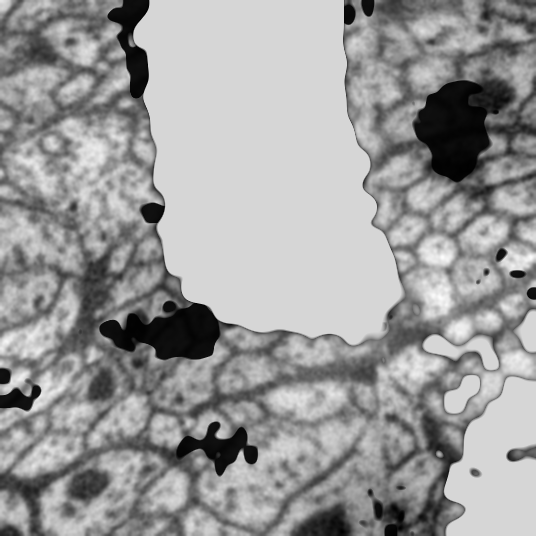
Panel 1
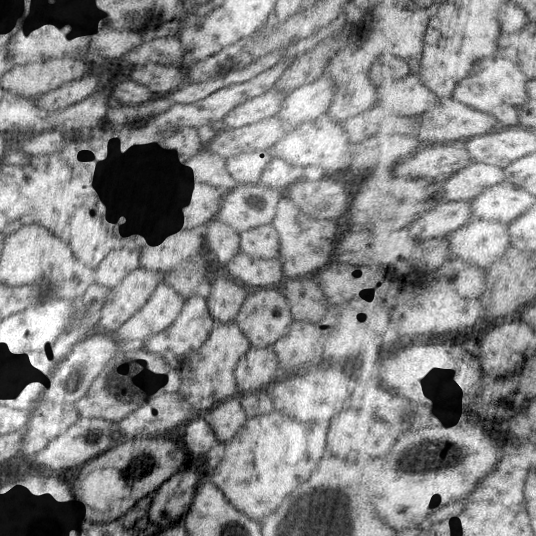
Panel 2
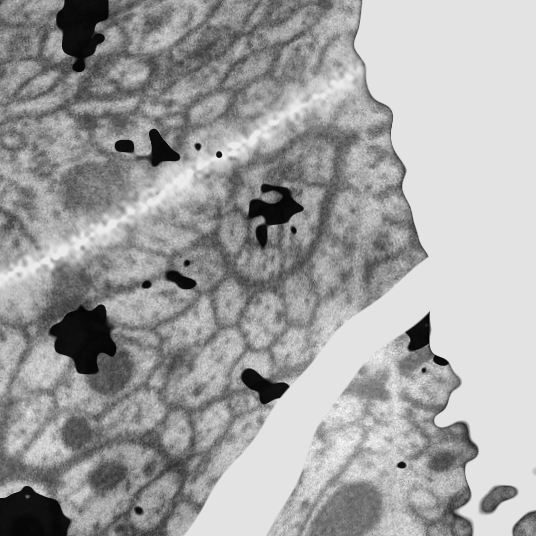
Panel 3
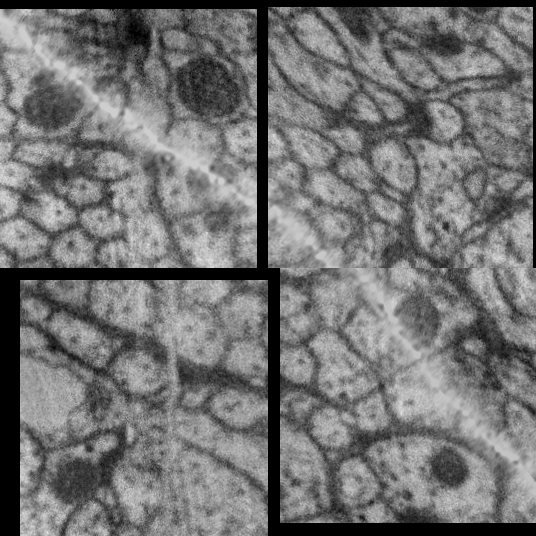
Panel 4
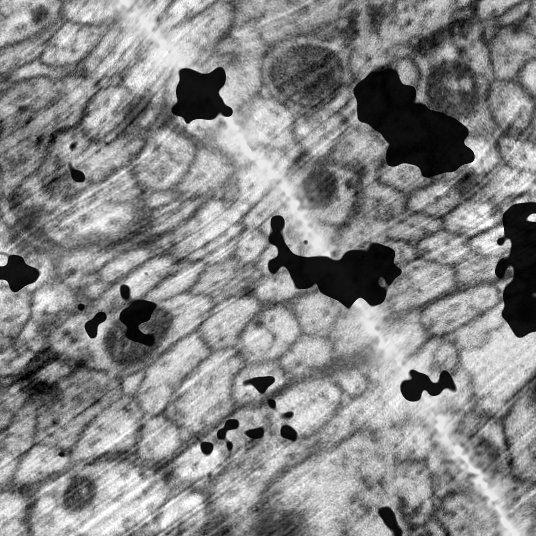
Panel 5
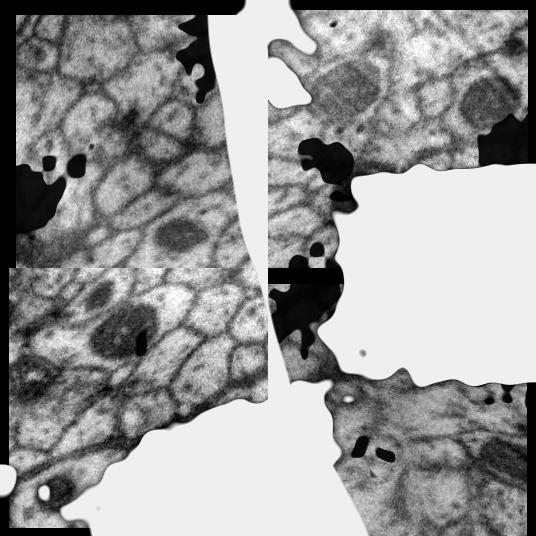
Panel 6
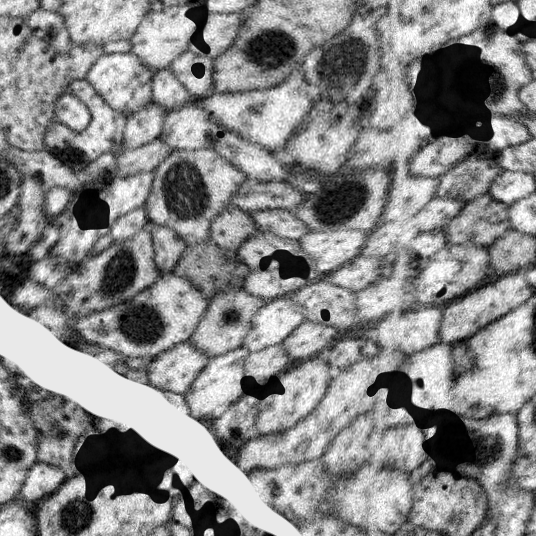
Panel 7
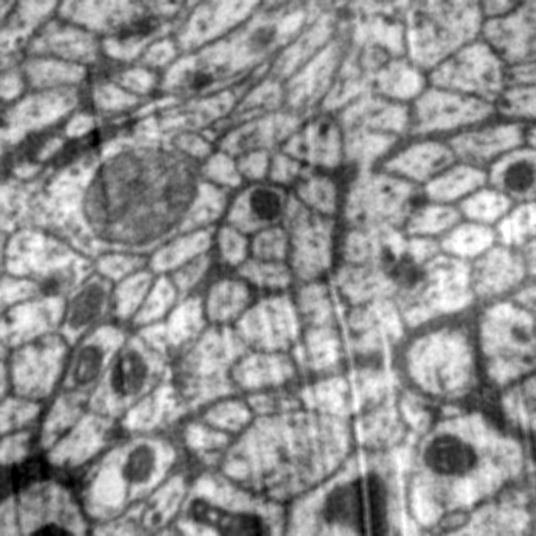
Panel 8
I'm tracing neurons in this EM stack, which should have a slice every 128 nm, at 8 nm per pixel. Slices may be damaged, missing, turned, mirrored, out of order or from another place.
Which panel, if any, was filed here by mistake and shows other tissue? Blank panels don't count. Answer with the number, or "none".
none

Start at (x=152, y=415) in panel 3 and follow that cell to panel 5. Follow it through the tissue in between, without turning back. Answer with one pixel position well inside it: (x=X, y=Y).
(x=117, y=429)

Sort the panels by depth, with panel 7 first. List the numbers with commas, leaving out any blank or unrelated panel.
7, 6, 5, 4, 1, 3, 2, 8

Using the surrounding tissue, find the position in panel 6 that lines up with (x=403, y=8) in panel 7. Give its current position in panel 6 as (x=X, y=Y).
(x=415, y=34)

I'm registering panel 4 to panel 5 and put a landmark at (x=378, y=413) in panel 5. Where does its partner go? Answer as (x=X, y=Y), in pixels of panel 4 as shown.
(x=176, y=426)

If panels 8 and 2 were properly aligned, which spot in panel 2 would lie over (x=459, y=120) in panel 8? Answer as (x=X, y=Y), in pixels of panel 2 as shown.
(x=481, y=127)

